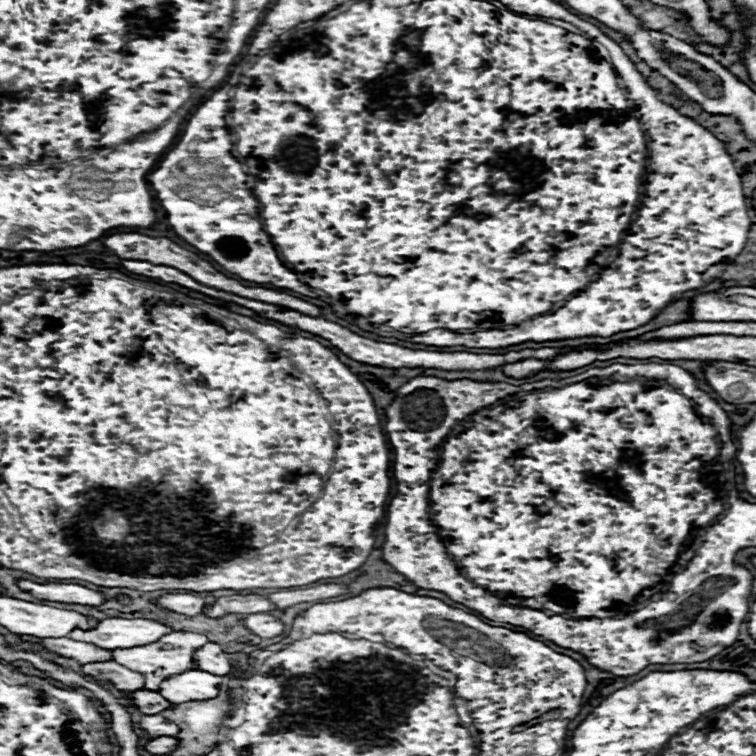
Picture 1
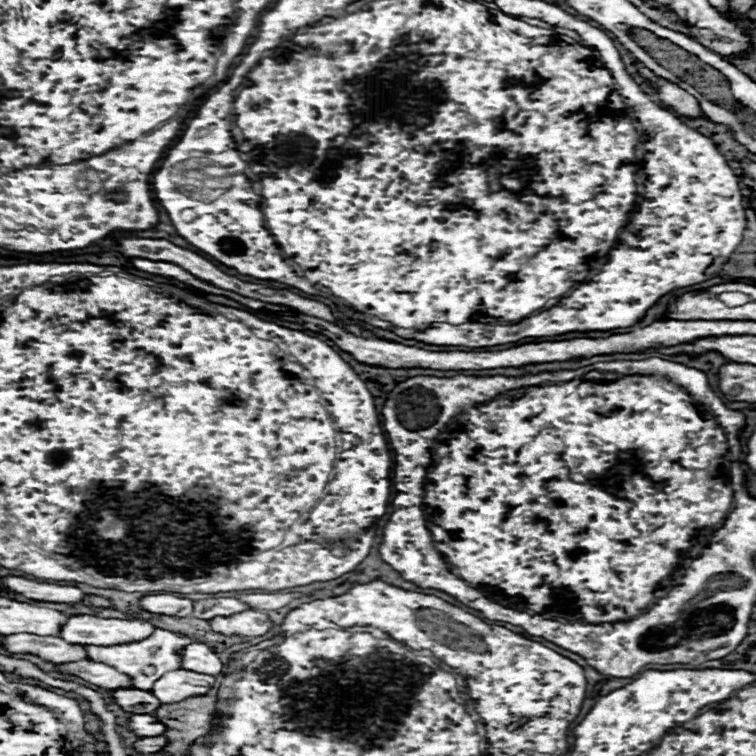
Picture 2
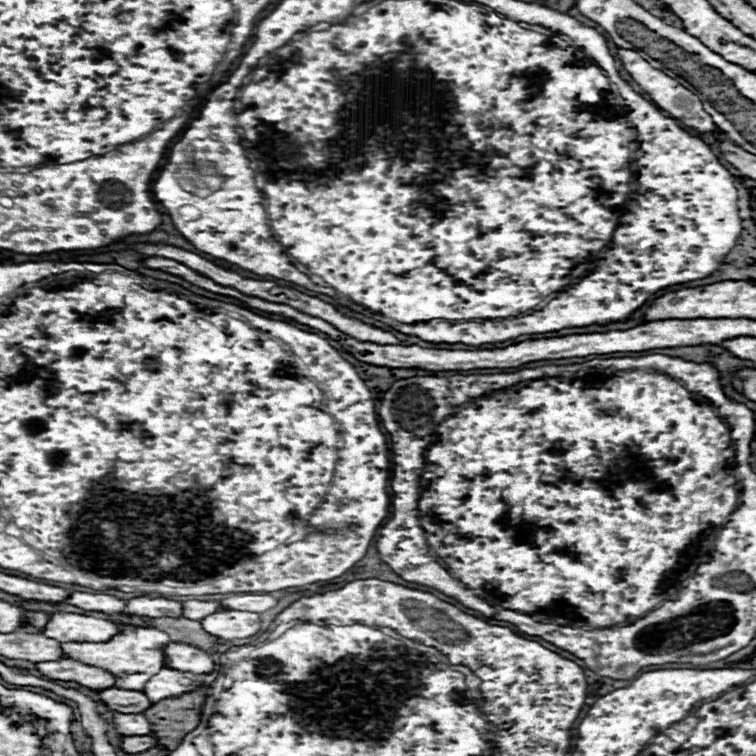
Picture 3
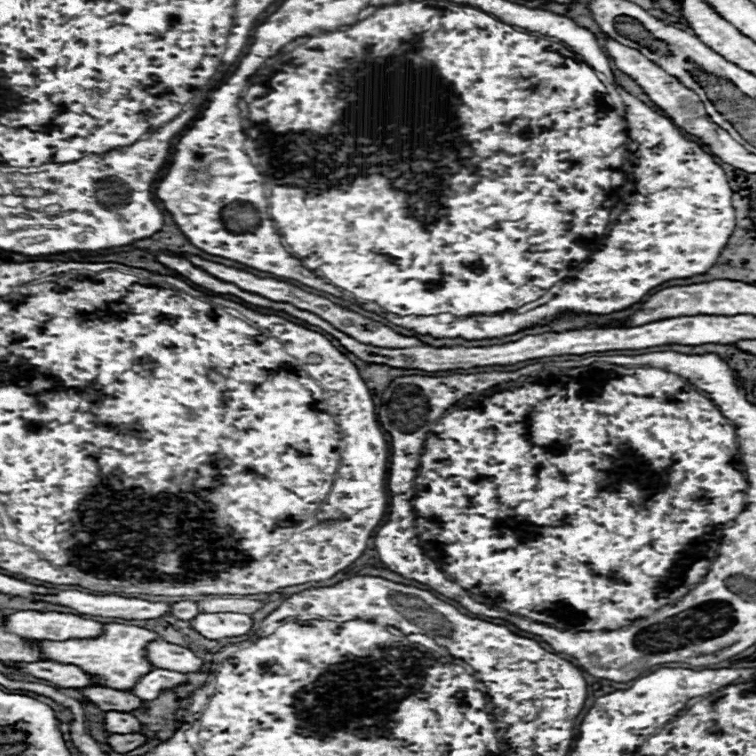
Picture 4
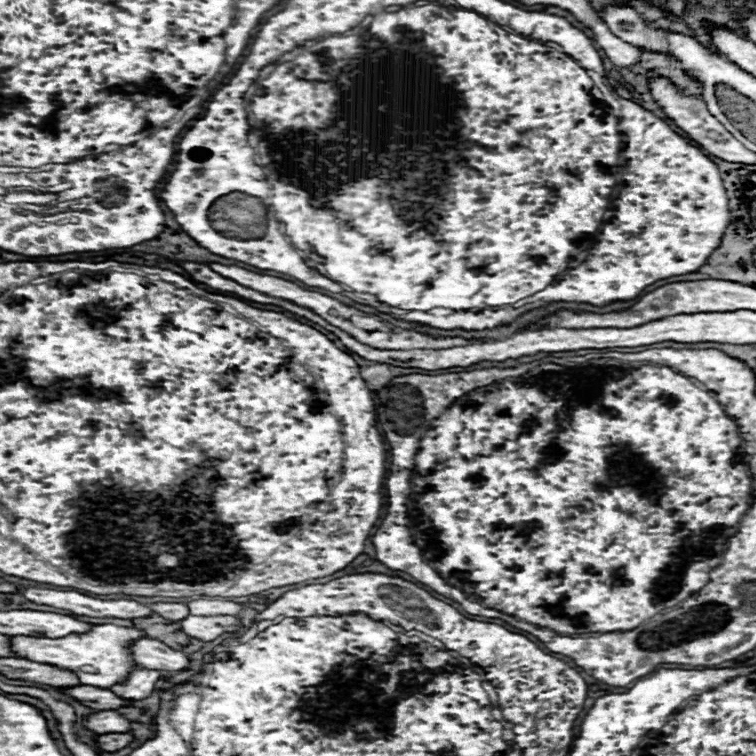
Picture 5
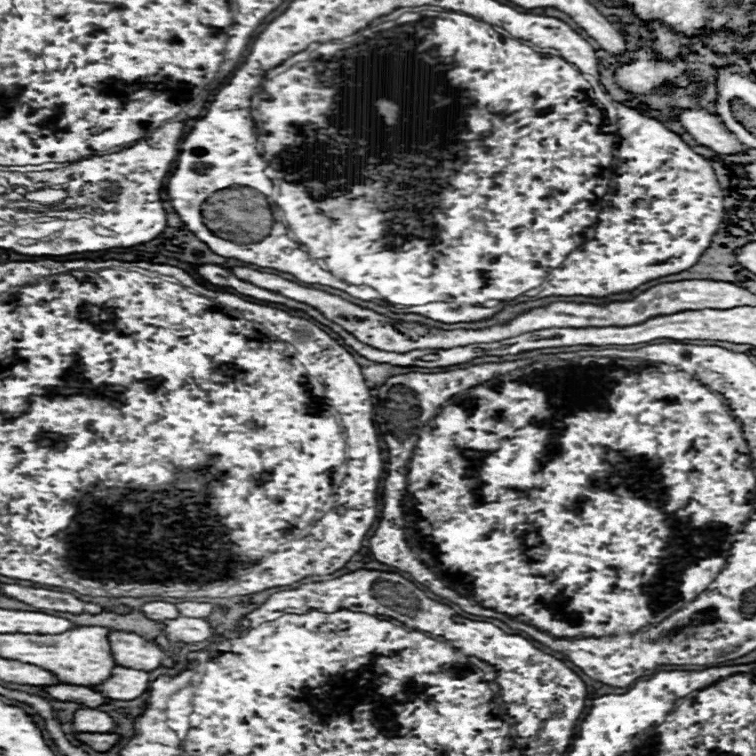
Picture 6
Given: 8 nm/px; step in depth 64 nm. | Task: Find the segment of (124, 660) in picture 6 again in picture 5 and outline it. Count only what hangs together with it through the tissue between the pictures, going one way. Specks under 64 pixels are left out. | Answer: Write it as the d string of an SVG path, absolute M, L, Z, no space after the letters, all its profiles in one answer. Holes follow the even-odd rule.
M144 638L134 646L134 658L140 668L180 672L190 668L190 658L182 650L174 650L160 640Z

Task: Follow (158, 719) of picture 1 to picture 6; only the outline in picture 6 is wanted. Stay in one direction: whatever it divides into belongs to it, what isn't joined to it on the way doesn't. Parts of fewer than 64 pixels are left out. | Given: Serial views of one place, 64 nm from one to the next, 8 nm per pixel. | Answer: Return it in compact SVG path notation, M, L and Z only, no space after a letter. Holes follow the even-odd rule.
M84 708L76 712L74 728L78 732L112 732L116 728L116 722L106 712Z

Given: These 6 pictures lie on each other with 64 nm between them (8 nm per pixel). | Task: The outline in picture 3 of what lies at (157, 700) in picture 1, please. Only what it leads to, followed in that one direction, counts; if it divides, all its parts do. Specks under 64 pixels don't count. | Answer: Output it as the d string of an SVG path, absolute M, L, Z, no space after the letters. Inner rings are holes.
M106 688L96 692L98 698L108 704L110 710L116 712L146 712L150 708L150 700L140 690L122 690L122 688Z

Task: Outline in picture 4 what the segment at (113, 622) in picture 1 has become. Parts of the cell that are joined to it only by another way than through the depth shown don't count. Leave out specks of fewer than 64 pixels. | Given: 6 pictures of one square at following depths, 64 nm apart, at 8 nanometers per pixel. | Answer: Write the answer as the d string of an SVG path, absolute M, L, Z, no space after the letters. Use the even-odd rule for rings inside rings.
M20 610L14 614L8 616L6 632L14 632L36 640L70 640L70 638L84 640L102 636L104 632L102 622L78 614L34 612L34 610Z

